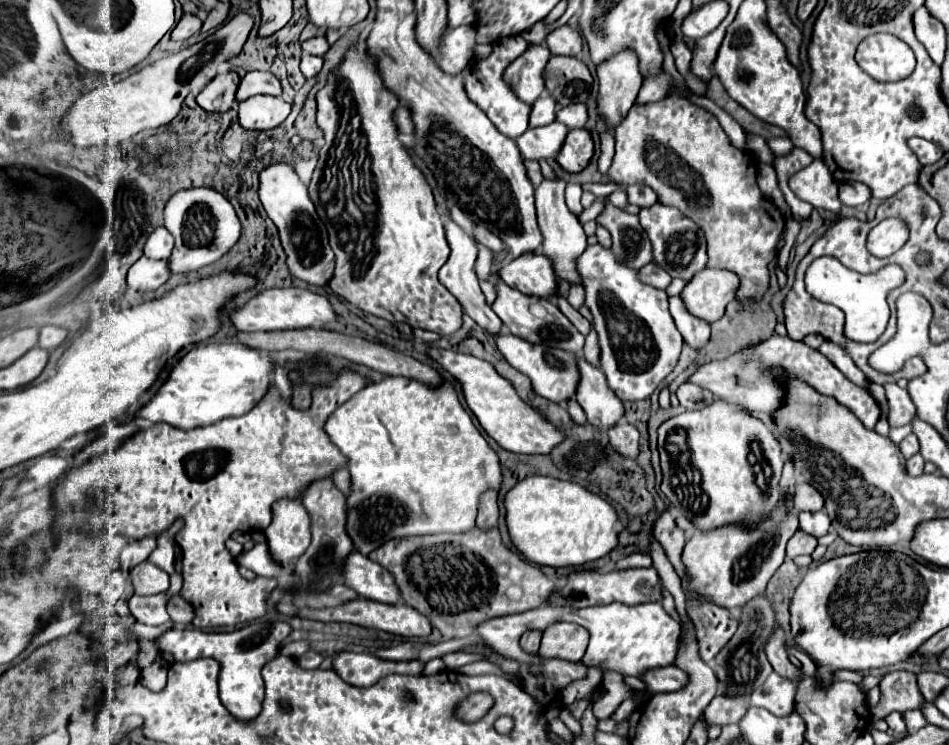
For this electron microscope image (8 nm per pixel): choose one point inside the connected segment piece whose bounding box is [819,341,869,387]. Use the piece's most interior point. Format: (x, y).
(838, 355)

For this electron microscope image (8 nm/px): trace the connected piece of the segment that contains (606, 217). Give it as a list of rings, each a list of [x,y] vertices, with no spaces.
[[[605,199],[605,207],[597,217],[597,223],[611,233],[611,251],[619,259],[619,263],[641,269],[651,261],[651,241],[643,231],[637,215],[627,213]]]

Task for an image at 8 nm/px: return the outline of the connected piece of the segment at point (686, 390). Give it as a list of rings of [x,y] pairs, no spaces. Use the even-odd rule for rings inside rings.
[[[685,381],[683,385],[679,385],[677,397],[679,397],[679,403],[685,409],[703,409],[703,407],[707,407],[707,405],[713,403],[711,391],[703,389],[703,387],[695,385],[695,383],[689,383],[689,381]]]

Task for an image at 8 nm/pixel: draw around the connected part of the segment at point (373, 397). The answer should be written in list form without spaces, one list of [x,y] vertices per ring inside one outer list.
[[[383,377],[379,383],[367,385],[363,391],[359,391],[355,397],[351,397],[347,403],[343,403],[335,413],[327,419],[325,431],[329,433],[331,441],[341,449],[343,455],[349,459],[349,473],[353,479],[353,493],[347,497],[347,533],[355,543],[355,549],[363,555],[369,555],[375,547],[381,543],[393,539],[393,537],[409,537],[409,535],[427,535],[427,533],[463,533],[475,527],[479,497],[487,489],[499,491],[503,483],[503,471],[497,453],[491,449],[491,445],[485,441],[485,437],[475,429],[469,413],[459,403],[457,391],[449,381],[443,381],[439,387],[427,387],[427,383],[417,379],[403,379],[403,377]]]

